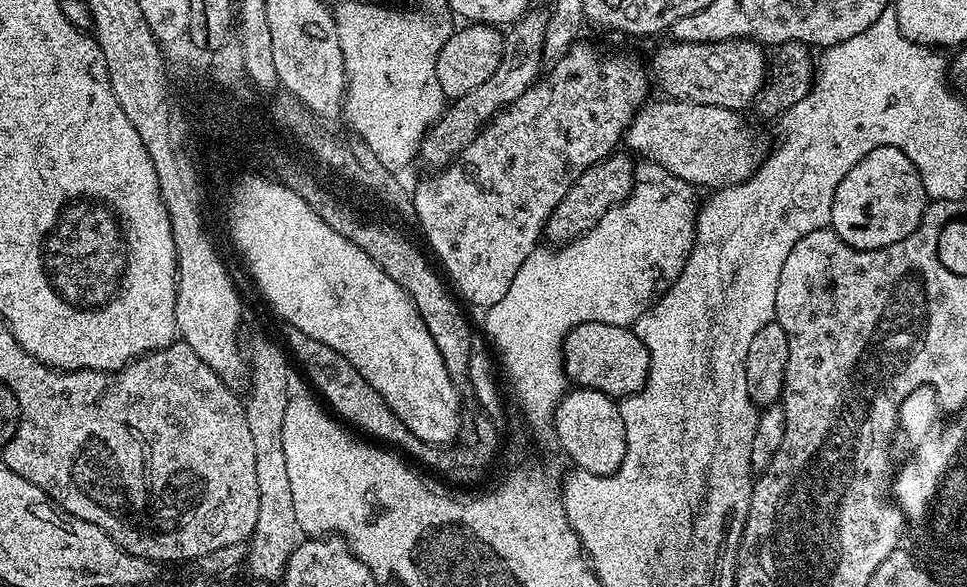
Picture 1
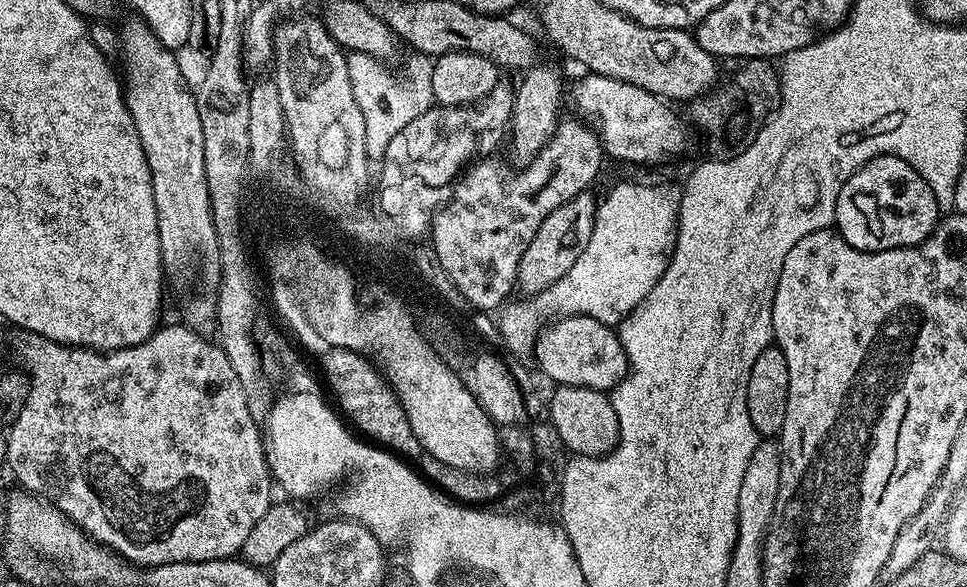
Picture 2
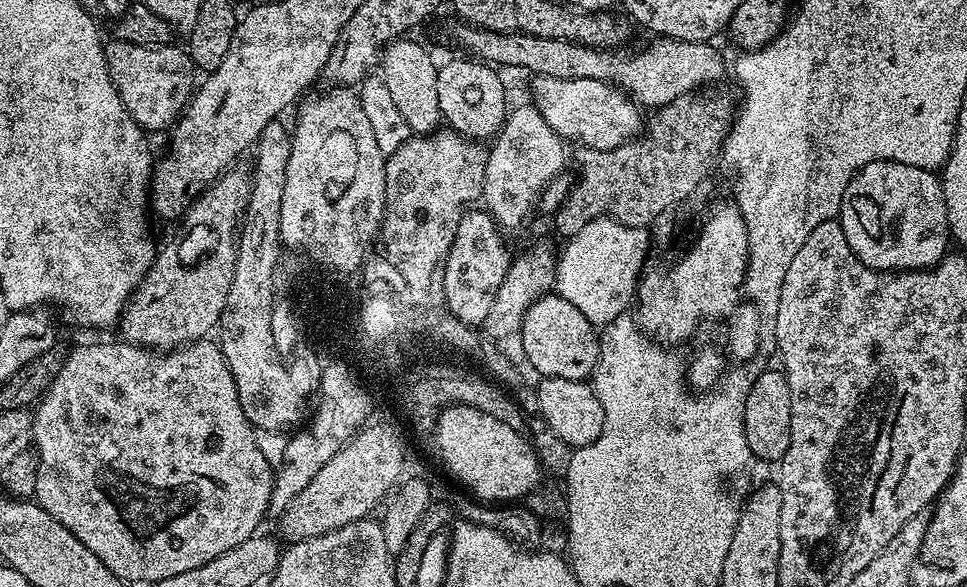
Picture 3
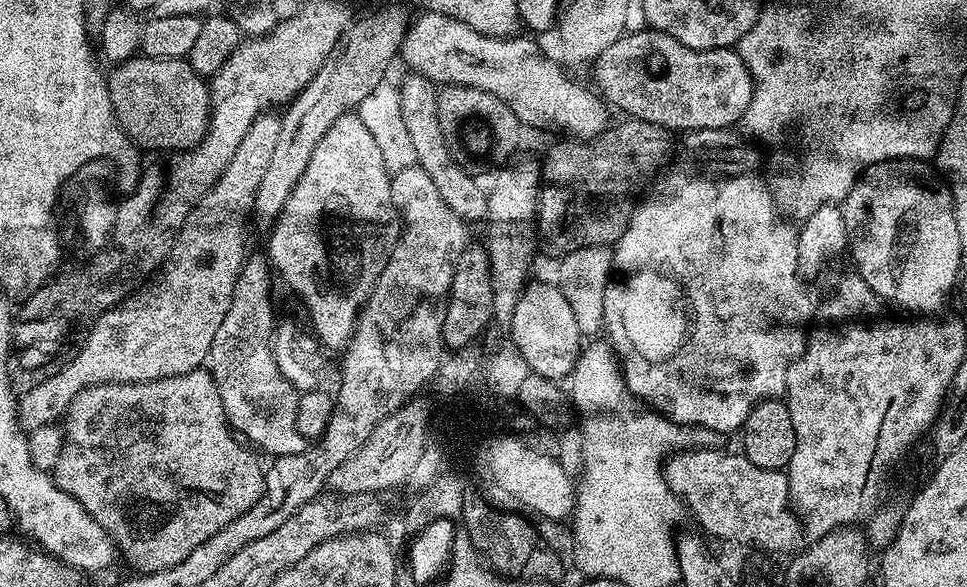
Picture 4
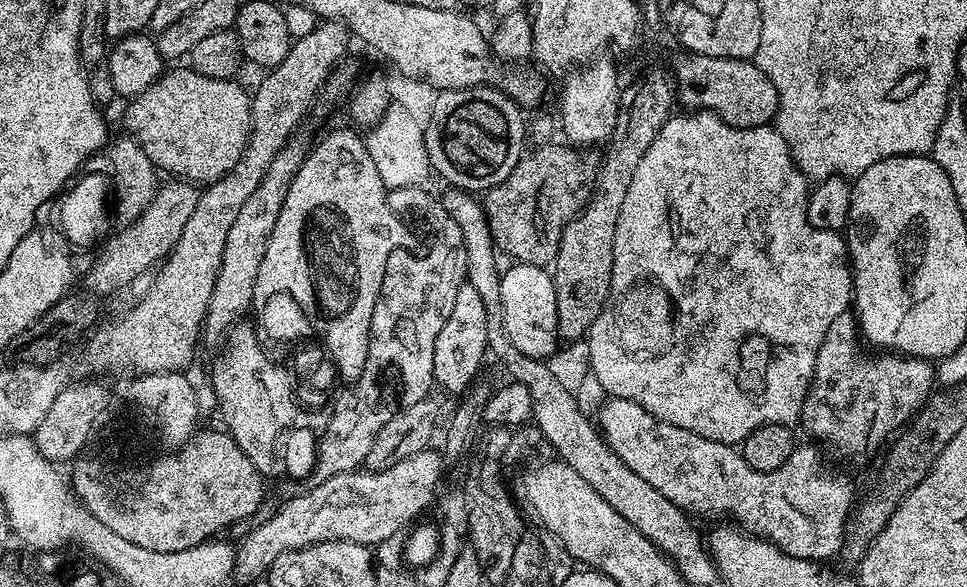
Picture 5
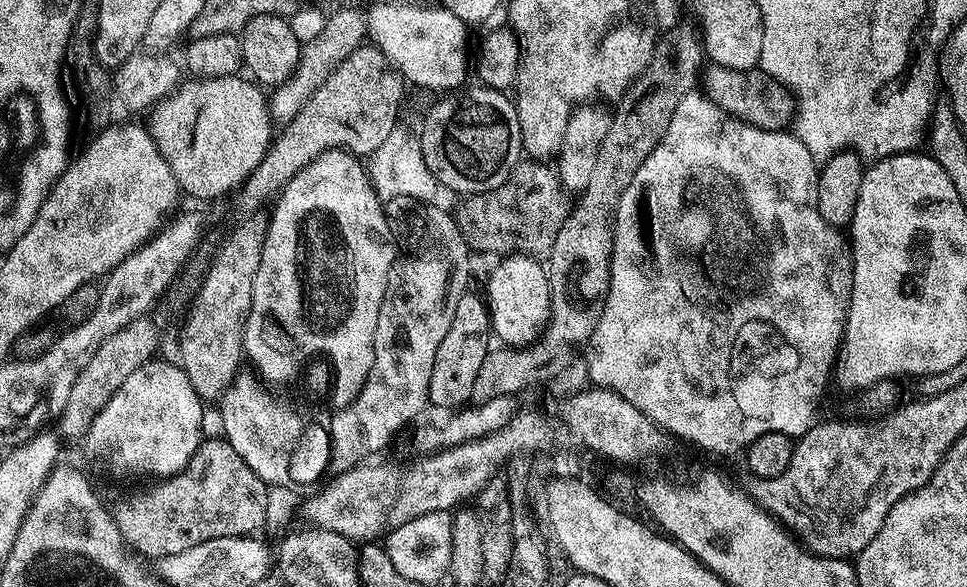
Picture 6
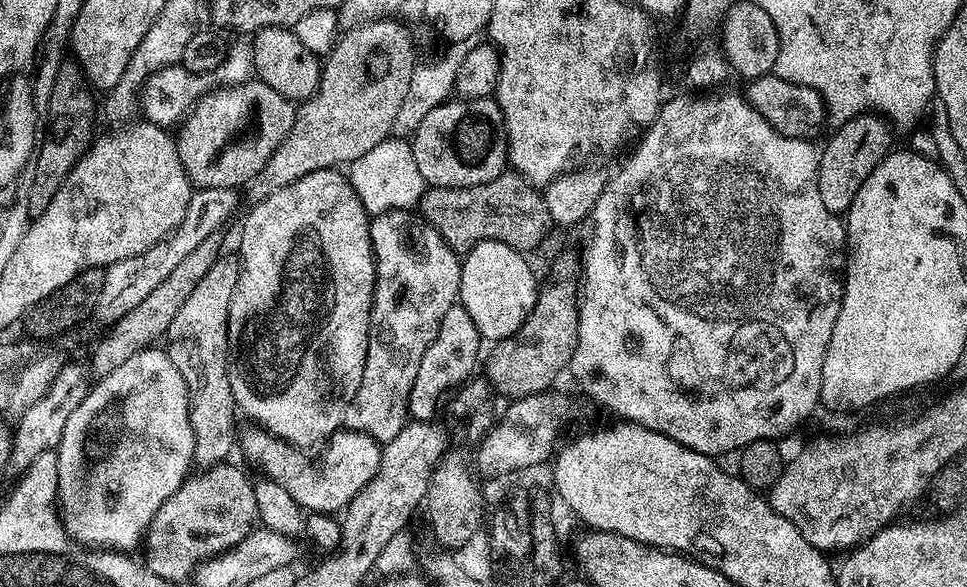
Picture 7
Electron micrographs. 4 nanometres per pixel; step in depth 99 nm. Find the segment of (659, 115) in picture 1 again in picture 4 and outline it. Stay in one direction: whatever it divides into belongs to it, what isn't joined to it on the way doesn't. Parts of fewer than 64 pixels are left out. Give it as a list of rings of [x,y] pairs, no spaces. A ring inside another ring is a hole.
[[[421,11],[417,20],[413,19],[408,32],[400,43],[399,55],[409,64],[411,71],[425,76],[436,86],[461,86],[463,88],[481,88],[497,96],[520,119],[521,125],[532,128],[557,128],[560,134],[567,134],[577,140],[593,140],[599,132],[609,127],[607,103],[591,87],[583,88],[570,80],[565,69],[555,64],[538,45],[527,35],[513,34],[506,36],[487,36],[478,34],[478,30],[470,30],[466,22],[458,22],[449,16],[437,12]]]

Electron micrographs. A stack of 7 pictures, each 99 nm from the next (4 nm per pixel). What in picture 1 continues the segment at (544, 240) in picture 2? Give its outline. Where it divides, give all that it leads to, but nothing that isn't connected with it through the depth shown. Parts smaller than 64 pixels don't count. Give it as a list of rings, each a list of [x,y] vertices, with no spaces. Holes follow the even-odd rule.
[[[609,155],[608,159],[600,160],[590,166],[566,190],[562,202],[550,214],[547,224],[544,225],[543,235],[553,240],[556,246],[563,246],[569,240],[576,240],[584,233],[590,231],[606,214],[608,209],[621,204],[632,193],[638,177],[632,173],[632,164],[624,156]]]

